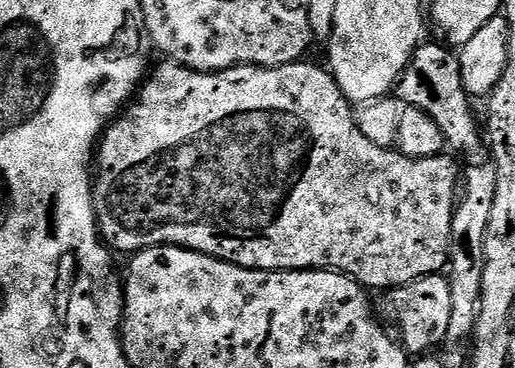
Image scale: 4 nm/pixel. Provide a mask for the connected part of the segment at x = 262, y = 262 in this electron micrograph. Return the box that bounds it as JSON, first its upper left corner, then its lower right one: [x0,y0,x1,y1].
[94,59,460,291]

